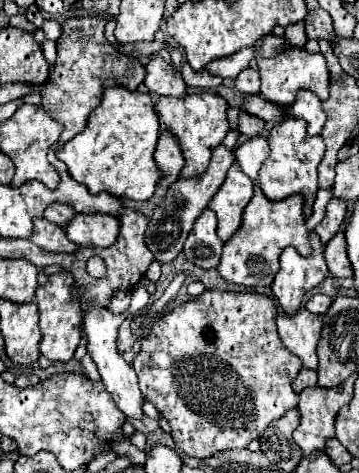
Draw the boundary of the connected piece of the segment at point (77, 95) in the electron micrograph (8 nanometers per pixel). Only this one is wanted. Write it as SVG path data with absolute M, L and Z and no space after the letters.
M70 17L62 25L62 37L56 41L58 59L50 71L50 83L44 85L44 111L64 125L60 135L60 143L66 143L76 133L86 127L88 115L102 99L102 81L116 79L122 87L136 91L136 87L144 81L146 69L140 65L138 59L130 55L116 53L116 49L104 37L106 17Z

